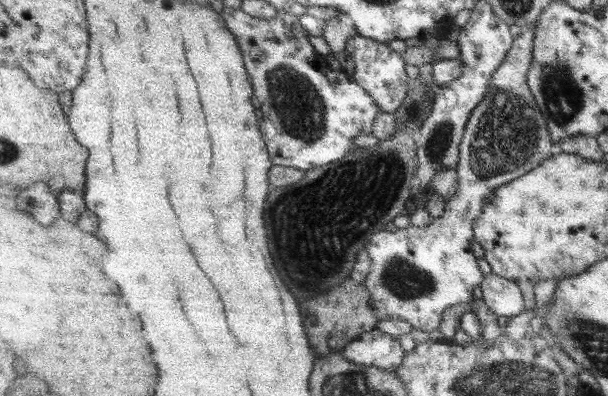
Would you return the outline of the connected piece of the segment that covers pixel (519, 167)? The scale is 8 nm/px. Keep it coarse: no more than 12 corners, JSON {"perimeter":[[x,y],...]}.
{"perimeter":[[514,39],[460,144],[458,191],[425,228],[379,231],[379,322],[440,330],[486,277],[471,250],[496,188],[558,151]]}

